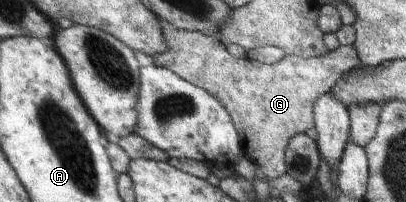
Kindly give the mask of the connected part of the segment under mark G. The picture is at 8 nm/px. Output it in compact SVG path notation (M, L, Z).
M159 17L157 22L168 49L145 59L217 99L231 117L243 155L249 155L267 178L287 174L284 152L289 139L314 127L313 107L317 99L328 93L344 74L361 65L352 46L340 46L315 58L287 54L275 64L263 64L250 58L236 59L215 37L176 29Z

